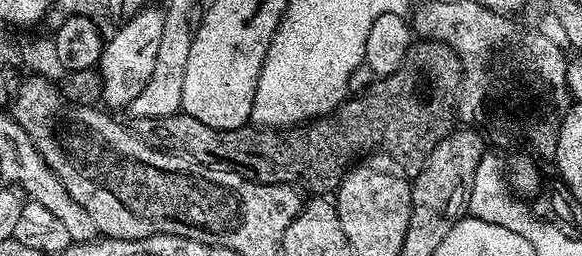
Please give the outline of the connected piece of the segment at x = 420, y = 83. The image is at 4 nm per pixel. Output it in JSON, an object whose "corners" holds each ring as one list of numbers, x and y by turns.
{"corners":[[417,40,410,46,398,70,373,80,362,94,354,93,346,97,336,110,324,114,322,118,311,118,296,126,280,128,246,124,234,130,220,130,211,128,211,124,203,124,203,120,195,120,195,116,178,112,171,116,136,119,135,133,151,148,183,156,187,160,195,160,204,166,215,166,218,170,230,170,252,182,272,186,295,186,302,191,313,190,309,192,325,196,336,191,345,171,354,165,353,157,364,150,382,150,383,153,390,154,395,161,401,162,399,170,404,177,410,180,416,178,419,172,423,172,423,164,427,164,427,156,431,156,435,144,439,144,439,140,453,133,457,99,462,89,461,57,442,42]]}

